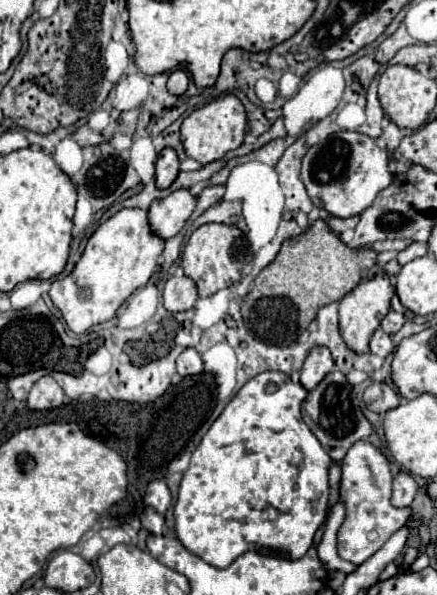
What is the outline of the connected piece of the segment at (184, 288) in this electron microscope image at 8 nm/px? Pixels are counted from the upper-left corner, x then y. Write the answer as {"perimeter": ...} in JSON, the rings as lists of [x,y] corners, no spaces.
{"perimeter":[[[175,274],[167,280],[163,290],[163,304],[169,312],[191,310],[197,304],[197,286],[189,276]]]}

